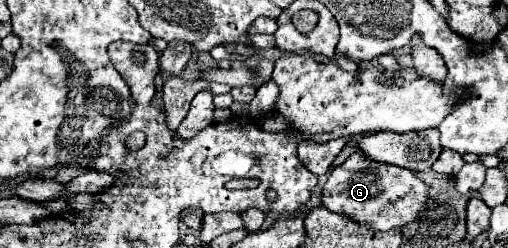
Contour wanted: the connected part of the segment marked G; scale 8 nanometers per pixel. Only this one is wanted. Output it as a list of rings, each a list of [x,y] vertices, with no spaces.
[[[354,153],[340,167],[332,169],[322,189],[322,205],[326,209],[348,215],[350,219],[370,225],[378,231],[390,231],[408,225],[424,209],[426,199],[428,189],[412,171],[370,161],[360,153]]]

